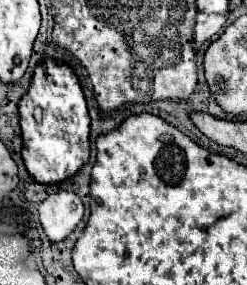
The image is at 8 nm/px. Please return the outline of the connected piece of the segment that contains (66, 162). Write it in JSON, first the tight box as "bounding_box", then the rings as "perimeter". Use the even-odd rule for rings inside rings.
{"bounding_box":[19,60,89,184],"perimeter":[[[55,60],[37,64],[31,88],[19,102],[23,160],[27,172],[39,184],[61,184],[75,176],[89,160],[89,110],[75,72]]]}

